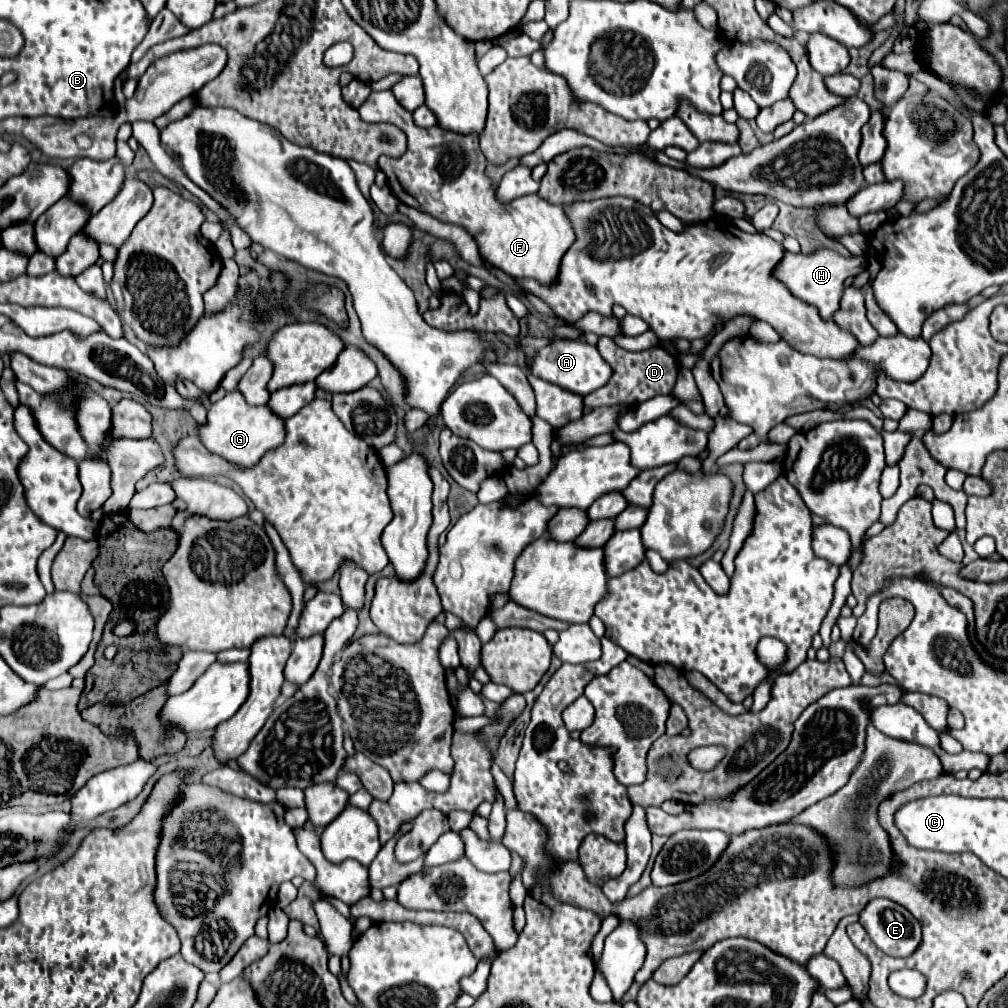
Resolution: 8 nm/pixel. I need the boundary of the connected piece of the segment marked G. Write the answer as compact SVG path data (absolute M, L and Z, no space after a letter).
M235 390L229 392L223 400L211 404L207 422L197 426L197 436L211 454L221 456L235 466L251 468L267 450L277 448L285 440L285 430L283 418L275 416L267 406L249 406L245 398Z

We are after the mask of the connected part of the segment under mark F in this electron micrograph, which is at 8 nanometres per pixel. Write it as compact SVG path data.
M391 90L371 92L359 114L365 122L391 122L407 134L409 144L401 158L379 158L379 166L385 170L389 188L399 202L415 206L441 222L463 226L479 242L483 256L509 276L555 284L559 260L563 260L563 252L575 242L575 228L561 206L553 206L537 194L521 196L507 206L499 204L495 188L485 176L487 160L479 148L479 140L475 136L447 132L439 126L417 128L411 112L397 104Z

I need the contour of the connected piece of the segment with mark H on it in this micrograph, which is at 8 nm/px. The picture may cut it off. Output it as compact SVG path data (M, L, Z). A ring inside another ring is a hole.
M817 250L815 254L791 254L787 252L777 268L775 278L781 280L797 298L815 304L819 308L819 314L829 320L833 312L839 308L839 300L843 294L843 282L847 276L855 276L863 270L863 258L861 256L849 256L843 258L833 250Z

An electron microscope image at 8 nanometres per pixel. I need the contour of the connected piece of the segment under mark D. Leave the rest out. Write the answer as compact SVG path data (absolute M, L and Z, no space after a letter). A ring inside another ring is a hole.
M599 338L597 350L605 358L605 362L611 366L613 376L603 388L599 388L597 392L583 398L585 406L597 408L597 406L613 406L613 404L621 404L621 402L623 404L633 404L633 402L639 404L653 396L669 394L677 380L677 370L679 370L677 360L661 346L653 346L643 352L627 352L627 350L619 348L611 338Z

